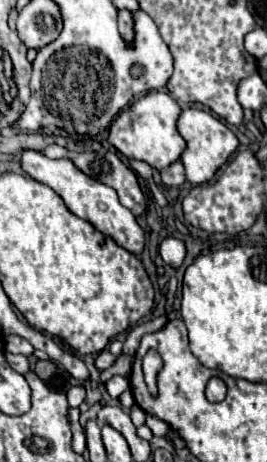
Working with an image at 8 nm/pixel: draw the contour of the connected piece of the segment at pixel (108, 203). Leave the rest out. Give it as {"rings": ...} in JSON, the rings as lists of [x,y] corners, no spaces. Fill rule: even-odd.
{"rings":[[[22,150],[22,152],[16,154],[16,158],[18,158],[22,170],[28,176],[32,176],[34,180],[50,186],[64,200],[66,208],[72,214],[88,220],[94,228],[98,228],[106,236],[114,238],[114,242],[120,244],[122,248],[126,248],[130,252],[136,252],[136,254],[142,252],[142,248],[144,248],[144,232],[138,226],[134,214],[126,206],[120,204],[118,194],[116,194],[114,188],[110,188],[106,184],[100,184],[98,180],[86,176],[82,170],[78,170],[74,166],[74,162],[70,158],[50,160],[50,158],[44,156],[44,152],[38,152],[38,150]]]}

